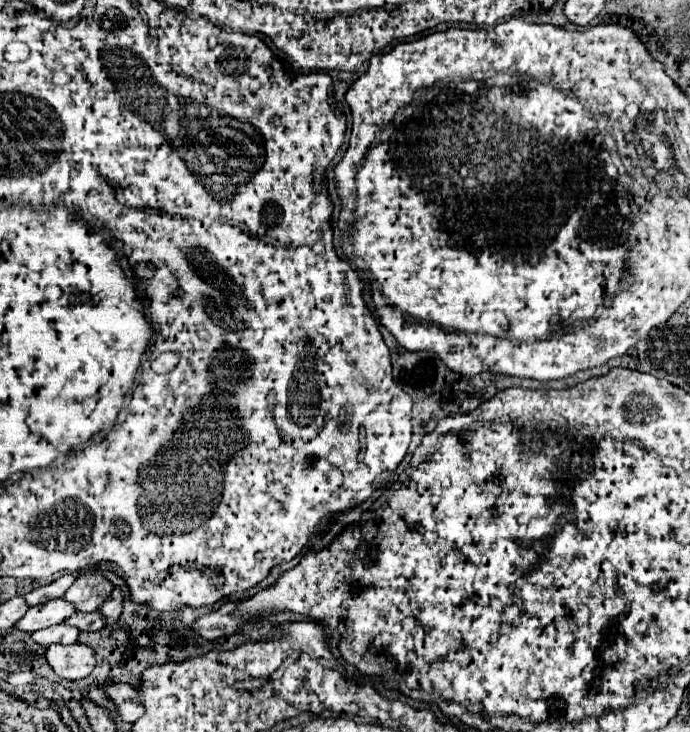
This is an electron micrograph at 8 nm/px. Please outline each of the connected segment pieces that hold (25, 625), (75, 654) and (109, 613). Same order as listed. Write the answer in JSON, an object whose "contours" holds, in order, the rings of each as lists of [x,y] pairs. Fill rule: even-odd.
{"contours":[[[[59,598],[59,600],[47,602],[47,604],[39,604],[35,608],[29,608],[27,614],[15,624],[15,628],[31,634],[35,630],[65,622],[73,612],[75,612],[75,606],[71,606],[69,602]]],[[[51,644],[45,650],[45,658],[55,674],[65,680],[83,680],[95,668],[95,652],[85,644]]],[[[115,588],[109,596],[107,602],[103,602],[103,606],[99,608],[99,612],[103,614],[105,618],[105,626],[111,626],[119,620],[121,616],[121,608],[123,608],[123,592],[119,588]]]]}

